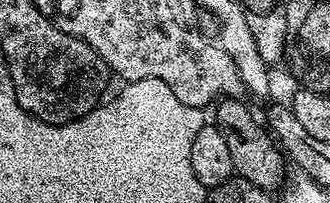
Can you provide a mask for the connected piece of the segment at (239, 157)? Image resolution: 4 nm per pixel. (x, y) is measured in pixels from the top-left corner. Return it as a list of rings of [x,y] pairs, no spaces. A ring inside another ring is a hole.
[[[224,97],[217,102],[213,110],[215,111],[213,120],[224,135],[224,143],[228,143],[228,155],[233,172],[254,185],[271,187],[270,185],[279,184],[278,186],[281,186],[288,177],[287,158],[278,141],[268,132],[267,126],[263,122],[262,126],[254,118],[253,111],[244,102],[245,100],[237,97]]]

